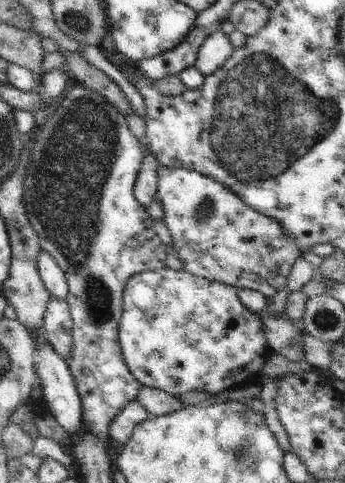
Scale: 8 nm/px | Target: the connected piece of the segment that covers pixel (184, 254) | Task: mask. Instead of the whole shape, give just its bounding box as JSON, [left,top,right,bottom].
[156,166,302,298]

